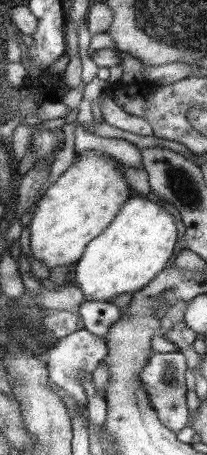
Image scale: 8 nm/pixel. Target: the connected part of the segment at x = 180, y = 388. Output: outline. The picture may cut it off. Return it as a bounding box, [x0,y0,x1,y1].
[139,351,189,433]

